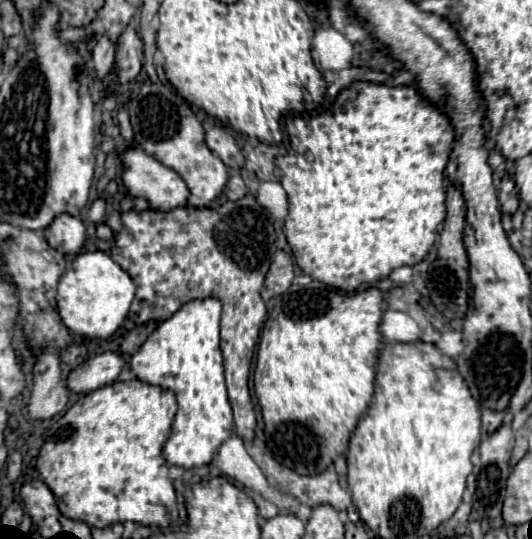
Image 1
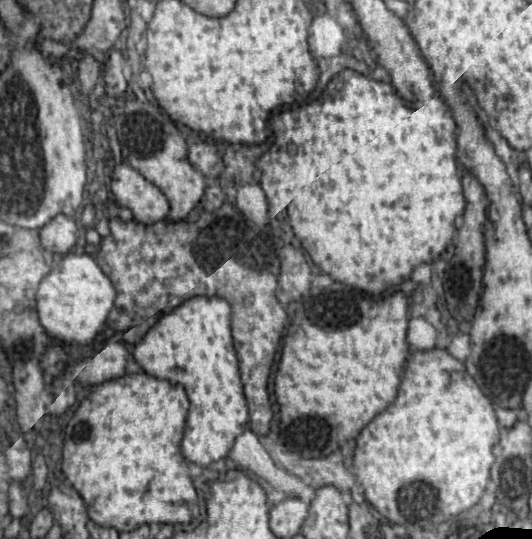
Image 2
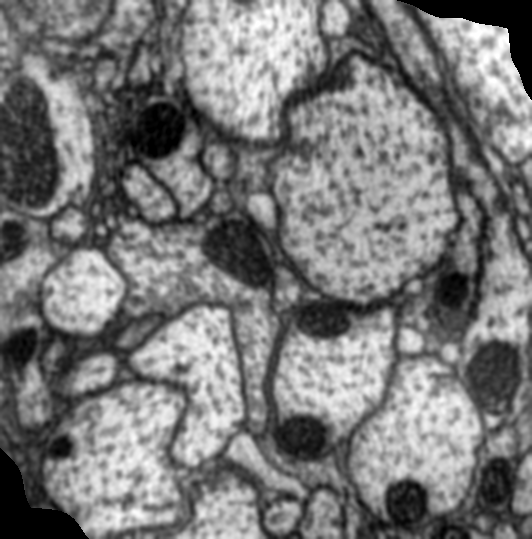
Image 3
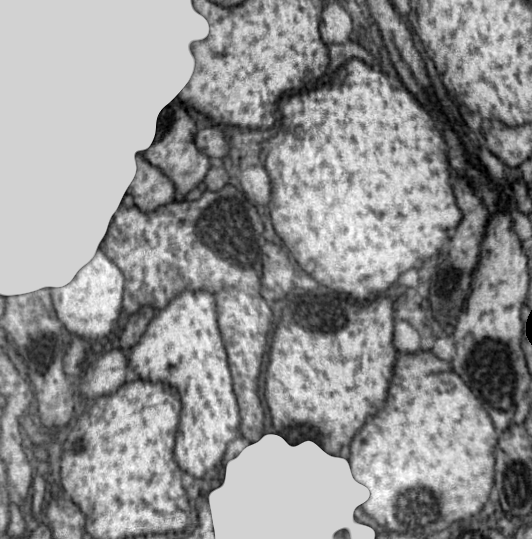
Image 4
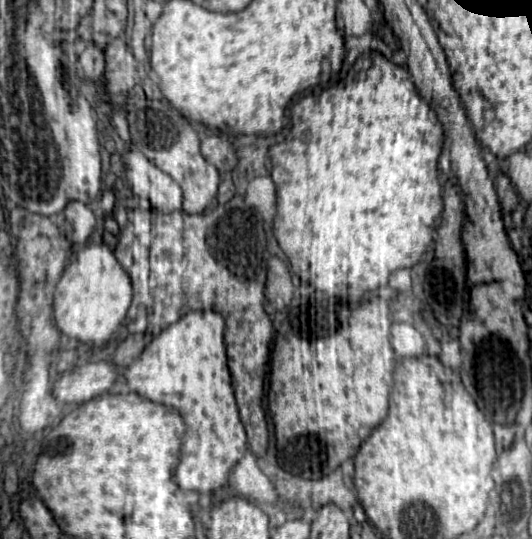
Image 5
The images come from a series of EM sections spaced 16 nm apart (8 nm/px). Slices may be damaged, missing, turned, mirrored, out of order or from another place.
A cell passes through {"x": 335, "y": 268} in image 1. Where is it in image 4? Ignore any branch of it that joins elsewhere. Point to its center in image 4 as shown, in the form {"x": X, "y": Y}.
{"x": 360, "y": 172}

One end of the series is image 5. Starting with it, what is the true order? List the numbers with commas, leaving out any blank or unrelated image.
5, 1, 2, 3, 4

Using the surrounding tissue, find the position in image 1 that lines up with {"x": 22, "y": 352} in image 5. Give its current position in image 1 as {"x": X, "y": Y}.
{"x": 33, "y": 348}

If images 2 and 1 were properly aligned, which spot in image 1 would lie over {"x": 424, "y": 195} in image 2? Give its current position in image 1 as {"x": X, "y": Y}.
{"x": 410, "y": 208}

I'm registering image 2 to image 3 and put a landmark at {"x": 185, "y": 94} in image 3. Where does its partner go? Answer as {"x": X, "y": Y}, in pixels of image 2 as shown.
{"x": 158, "y": 101}

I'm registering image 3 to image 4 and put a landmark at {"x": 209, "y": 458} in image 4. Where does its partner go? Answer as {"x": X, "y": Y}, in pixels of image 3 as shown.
{"x": 209, "y": 451}

